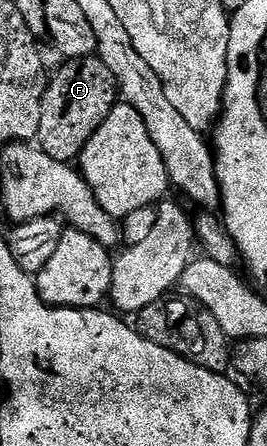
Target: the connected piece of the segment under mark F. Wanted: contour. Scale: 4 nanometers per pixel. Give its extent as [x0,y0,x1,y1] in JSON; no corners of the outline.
[37,57,120,163]

